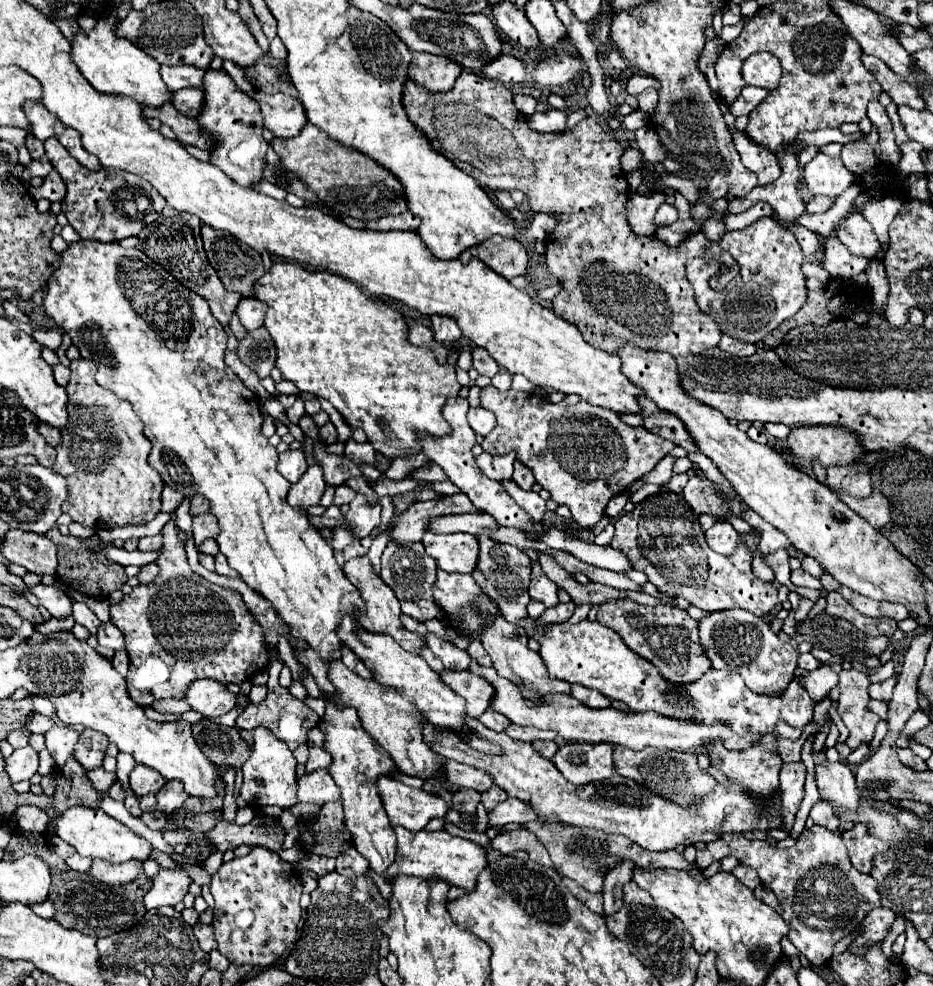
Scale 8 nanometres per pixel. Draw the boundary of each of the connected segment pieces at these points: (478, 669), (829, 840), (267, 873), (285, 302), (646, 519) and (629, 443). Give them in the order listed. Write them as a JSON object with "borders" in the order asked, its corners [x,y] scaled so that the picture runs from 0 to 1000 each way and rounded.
{"borders":[[[[505,669],[503,682],[520,688],[531,704],[526,710],[526,718],[531,722],[537,722],[543,726],[550,734],[556,736],[571,736],[578,740],[595,740],[603,751],[608,753],[653,753],[653,755],[663,755],[672,757],[676,761],[687,761],[691,757],[700,759],[715,759],[715,761],[730,761],[730,763],[749,763],[753,751],[764,751],[764,748],[775,748],[779,759],[801,759],[801,755],[809,755],[811,748],[816,746],[790,746],[779,734],[747,734],[747,732],[730,732],[730,730],[717,730],[713,726],[704,726],[704,722],[663,722],[659,718],[644,718],[636,720],[621,710],[608,706],[608,704],[586,704],[580,706],[578,712],[565,708],[558,698],[558,694],[552,694],[548,690],[541,690],[533,684],[533,680],[520,677]]],[[[876,836],[867,842],[863,840],[850,860],[835,860],[822,852],[801,852],[796,846],[773,846],[747,864],[745,878],[756,882],[762,874],[777,868],[786,868],[792,876],[811,882],[816,897],[833,909],[839,921],[837,929],[848,941],[846,953],[874,980],[884,980],[893,970],[895,957],[914,945],[919,933],[944,919],[940,892],[914,880],[904,850]]],[[[273,858],[265,868],[239,874],[226,888],[228,919],[228,943],[233,963],[248,978],[267,980],[293,980],[316,957],[318,941],[323,933],[320,911],[325,905],[323,884],[288,860]]],[[[299,264],[299,266],[293,266],[293,270],[284,276],[284,280],[280,280],[280,284],[273,286],[271,290],[271,302],[280,304],[286,308],[286,320],[284,320],[284,333],[286,337],[290,339],[293,347],[295,347],[295,353],[297,353],[297,367],[295,371],[301,375],[303,383],[305,385],[312,385],[316,387],[316,391],[323,396],[323,398],[333,398],[342,404],[348,404],[353,406],[363,418],[365,422],[370,424],[370,428],[378,434],[387,434],[395,448],[400,450],[400,454],[404,458],[408,458],[411,462],[415,465],[423,465],[423,462],[438,462],[438,460],[447,460],[451,458],[449,450],[447,450],[447,440],[445,436],[449,438],[460,438],[464,442],[475,442],[481,438],[481,430],[477,430],[475,422],[473,422],[473,414],[479,406],[479,402],[488,402],[494,391],[488,383],[488,371],[483,367],[477,367],[477,369],[471,369],[466,365],[466,359],[460,355],[460,353],[447,353],[447,351],[441,351],[436,345],[434,345],[434,323],[423,316],[421,312],[417,312],[415,308],[402,304],[400,300],[393,300],[389,294],[383,292],[383,288],[374,286],[374,284],[365,284],[365,280],[357,280],[355,276],[348,276],[348,274],[340,274],[340,276],[333,276],[333,274],[327,274],[325,270],[320,268],[312,268],[312,266],[305,266],[305,264]]],[[[717,497],[691,505],[676,519],[663,523],[655,554],[670,560],[678,576],[691,580],[708,600],[721,606],[730,604],[756,621],[796,617],[809,625],[820,625],[835,611],[833,596],[807,584],[803,560],[786,560],[786,564],[764,560],[756,550],[745,519],[741,527],[741,515],[732,503]]],[[[520,391],[516,396],[516,412],[533,422],[528,438],[520,442],[516,450],[518,456],[524,460],[552,458],[552,465],[571,477],[573,487],[591,501],[591,505],[610,513],[614,527],[623,535],[636,535],[646,523],[651,509],[657,503],[668,501],[681,487],[700,477],[702,471],[723,452],[719,446],[693,438],[689,432],[670,430],[657,416],[633,412],[618,402],[608,402],[603,408],[591,410],[580,400],[561,400],[550,396],[537,398],[531,391]]]]}

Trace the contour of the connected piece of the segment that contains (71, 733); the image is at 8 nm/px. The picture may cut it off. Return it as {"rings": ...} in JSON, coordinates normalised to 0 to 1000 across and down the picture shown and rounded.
{"rings":[[[57,734],[57,738],[48,744],[48,757],[59,769],[61,777],[68,777],[72,769],[78,765],[78,757],[83,755],[83,748],[85,744],[80,740],[76,740],[74,736],[63,736],[63,734]]]}

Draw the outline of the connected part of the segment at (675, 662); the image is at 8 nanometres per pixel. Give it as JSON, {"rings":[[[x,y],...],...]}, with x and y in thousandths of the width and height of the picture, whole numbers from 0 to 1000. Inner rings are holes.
{"rings":[[[670,604],[651,609],[642,615],[642,633],[661,639],[678,661],[700,671],[719,692],[736,694],[762,680],[760,667],[749,653],[747,629],[743,629],[734,619],[719,615],[689,615]]]}

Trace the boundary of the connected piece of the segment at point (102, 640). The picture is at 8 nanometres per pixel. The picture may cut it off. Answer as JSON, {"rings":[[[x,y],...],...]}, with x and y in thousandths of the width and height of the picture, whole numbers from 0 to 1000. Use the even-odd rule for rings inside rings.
{"rings":[[[110,631],[104,639],[104,647],[108,655],[115,655],[119,659],[130,659],[134,657],[134,647],[132,643],[125,639],[125,635],[121,631]]]}

